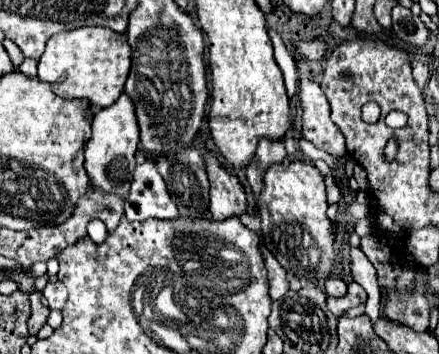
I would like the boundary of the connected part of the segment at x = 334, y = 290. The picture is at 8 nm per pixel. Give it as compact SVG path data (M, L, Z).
M329 277L325 281L325 293L327 293L327 297L339 299L339 295L347 293L347 283L341 277Z

